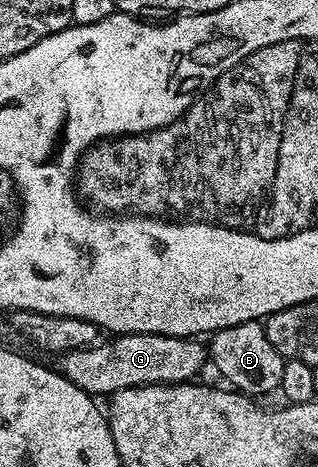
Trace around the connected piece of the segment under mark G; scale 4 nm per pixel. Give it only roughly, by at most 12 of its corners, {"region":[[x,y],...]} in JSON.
{"region":[[123,333],[63,353],[57,371],[93,396],[193,381],[191,337]]}

